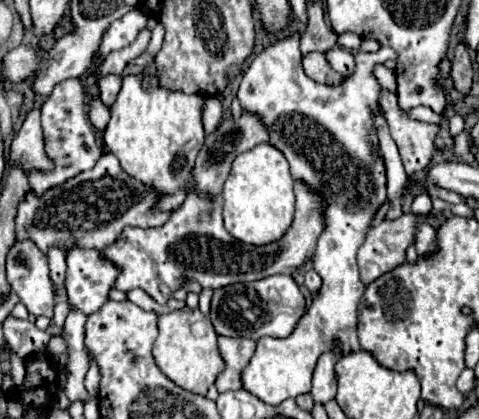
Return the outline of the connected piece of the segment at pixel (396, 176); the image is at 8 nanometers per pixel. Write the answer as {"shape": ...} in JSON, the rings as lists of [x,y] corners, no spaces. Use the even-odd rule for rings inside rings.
{"shape":[[[377,116],[375,124],[377,124],[377,132],[379,132],[381,154],[383,154],[383,160],[385,160],[385,166],[387,166],[387,196],[389,196],[389,202],[391,202],[391,208],[389,208],[385,220],[395,220],[403,214],[401,212],[401,196],[403,196],[403,186],[407,182],[407,174],[403,170],[399,150],[389,136],[387,120],[383,116]]]}

